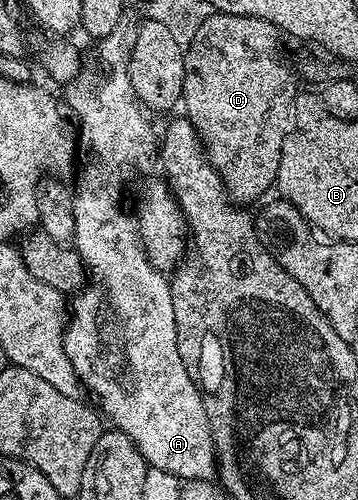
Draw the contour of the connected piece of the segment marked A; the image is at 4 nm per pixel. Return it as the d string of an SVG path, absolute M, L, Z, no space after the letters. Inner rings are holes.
M121 23L117 27L113 27L113 31L109 31L109 35L105 35L98 42L99 45L99 61L108 69L108 73L100 79L96 85L79 85L75 83L70 86L71 89L67 93L66 108L72 109L75 112L74 120L77 122L77 141L80 146L83 145L87 149L91 149L91 158L87 161L87 166L79 173L79 182L76 183L75 189L73 185L73 200L71 207L73 209L73 223L75 231L73 234L73 248L78 253L84 265L89 270L89 284L82 291L74 294L72 303L69 305L69 320L66 322L63 331L63 346L65 347L65 355L70 359L71 366L76 377L79 378L79 384L84 390L87 389L91 393L95 393L95 397L99 400L98 408L101 410L102 416L108 422L112 421L114 428L120 433L129 435L129 439L133 439L133 443L141 451L143 458L147 460L148 466L152 469L164 469L169 471L169 475L179 478L180 482L184 481L209 481L214 482L217 477L217 462L215 459L215 440L211 434L209 427L209 419L207 418L207 408L203 402L203 394L199 388L193 383L193 379L189 375L189 371L185 367L185 363L181 359L181 351L177 343L177 327L173 319L173 299L171 298L171 283L165 276L164 270L155 269L153 263L148 259L147 252L143 250L143 243L139 239L139 223L134 216L131 217L123 210L123 181L127 180L131 173L135 173L138 169L147 169L157 157L157 133L151 130L151 125L147 122L148 114L137 104L137 98L131 80L127 74L127 64L131 58L131 47L136 39L136 26L134 24Z

